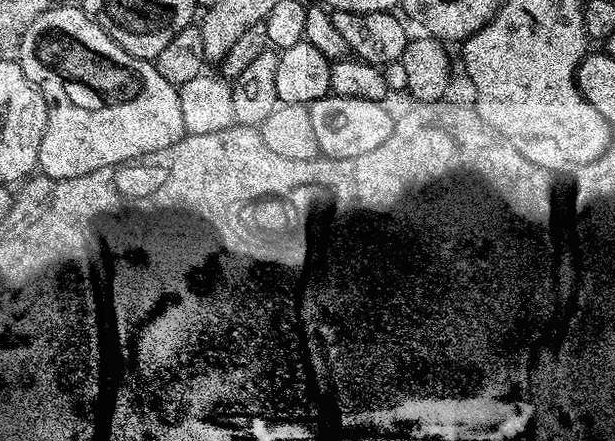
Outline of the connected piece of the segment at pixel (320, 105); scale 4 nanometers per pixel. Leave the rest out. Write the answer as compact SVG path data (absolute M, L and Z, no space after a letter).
M326 95L310 103L310 119L317 136L320 156L329 159L345 157L361 157L361 153L369 153L369 149L377 149L389 137L395 128L395 119L386 111L386 106L377 101L361 101L361 97L341 97Z

